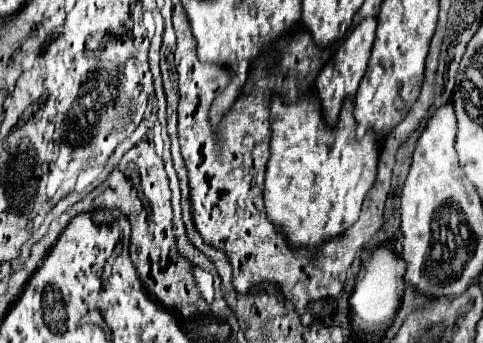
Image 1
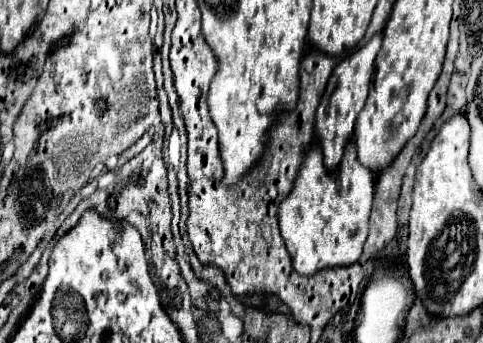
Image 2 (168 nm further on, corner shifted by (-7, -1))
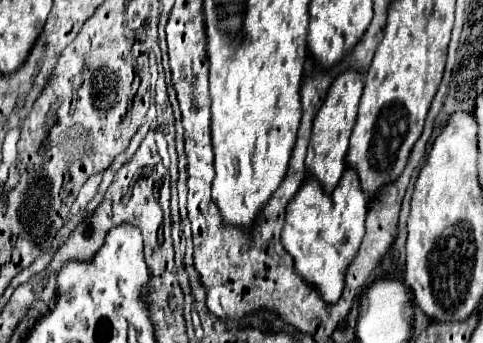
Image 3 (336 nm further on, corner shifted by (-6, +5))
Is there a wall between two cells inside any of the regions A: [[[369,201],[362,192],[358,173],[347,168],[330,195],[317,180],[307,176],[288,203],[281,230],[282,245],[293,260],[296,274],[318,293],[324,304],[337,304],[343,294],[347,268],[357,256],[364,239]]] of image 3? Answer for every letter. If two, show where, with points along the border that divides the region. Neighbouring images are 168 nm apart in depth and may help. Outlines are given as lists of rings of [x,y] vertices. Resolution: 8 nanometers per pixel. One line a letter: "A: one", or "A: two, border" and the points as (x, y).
A: one

